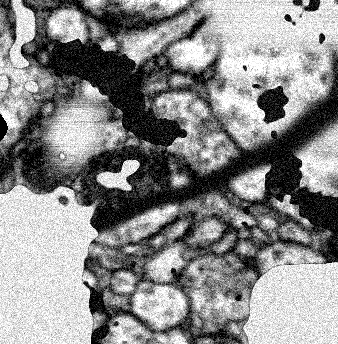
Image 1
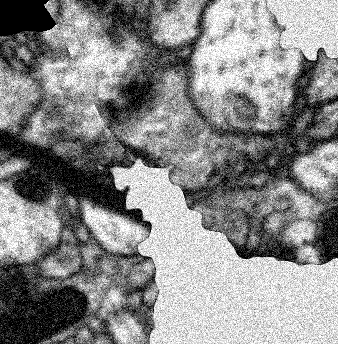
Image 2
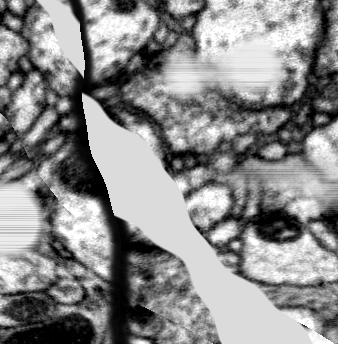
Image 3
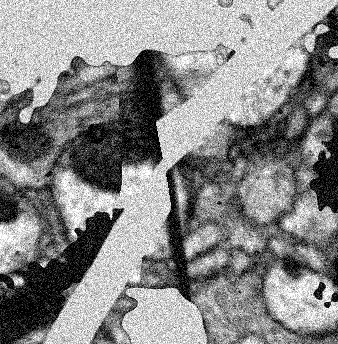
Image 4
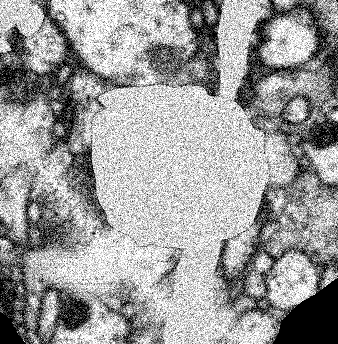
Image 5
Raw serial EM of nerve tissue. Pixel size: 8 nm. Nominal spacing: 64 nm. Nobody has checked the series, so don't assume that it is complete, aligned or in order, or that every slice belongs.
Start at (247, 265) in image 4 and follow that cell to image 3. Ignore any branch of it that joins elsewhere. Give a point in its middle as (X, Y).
(228, 231)

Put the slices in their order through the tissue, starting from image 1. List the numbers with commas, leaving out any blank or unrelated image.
1, 4, 5, 2, 3

